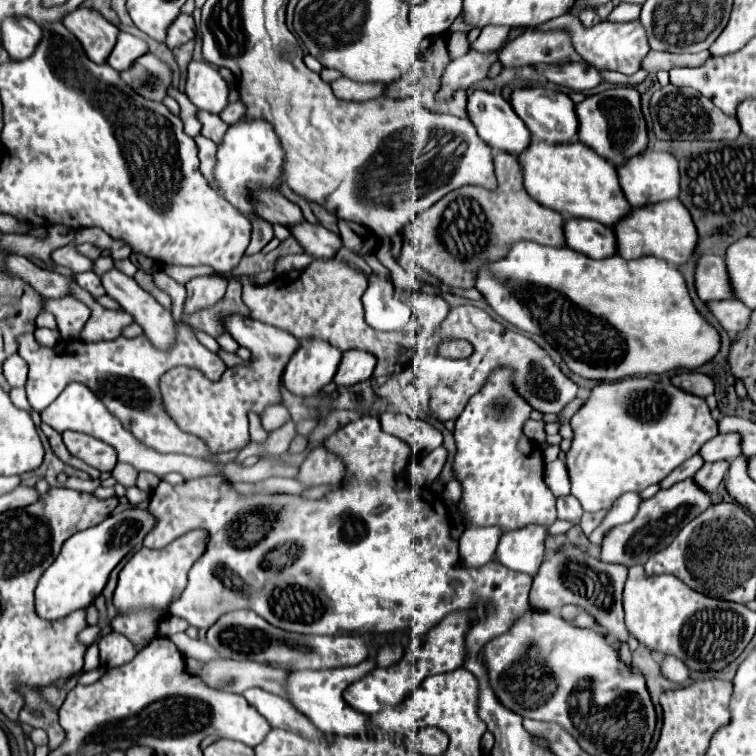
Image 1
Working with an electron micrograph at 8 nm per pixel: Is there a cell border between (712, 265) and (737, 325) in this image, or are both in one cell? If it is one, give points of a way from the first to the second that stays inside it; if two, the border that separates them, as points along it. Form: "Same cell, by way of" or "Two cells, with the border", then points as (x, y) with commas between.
Two cells, with the border (706, 302), (719, 301), (724, 299), (728, 300), (734, 298)

